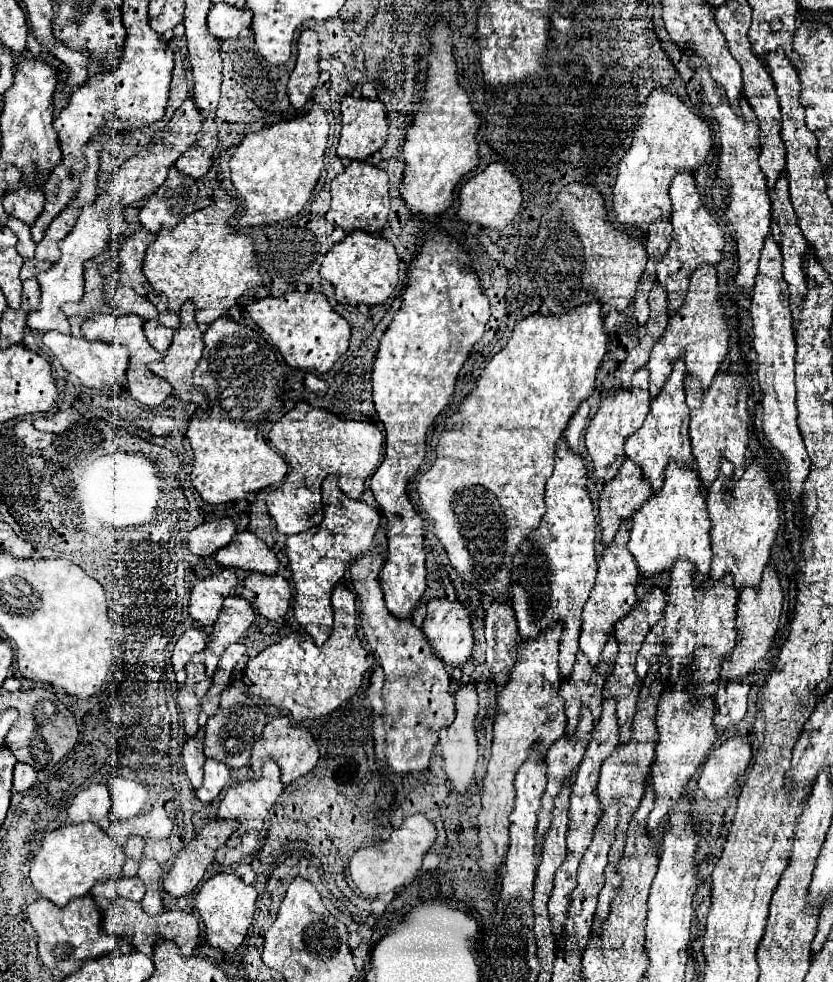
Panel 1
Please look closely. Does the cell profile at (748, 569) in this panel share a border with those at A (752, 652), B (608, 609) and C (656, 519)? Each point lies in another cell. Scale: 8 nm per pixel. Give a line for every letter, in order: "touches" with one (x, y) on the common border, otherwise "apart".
A: touches (757, 585)
B: apart
C: touches (708, 533)

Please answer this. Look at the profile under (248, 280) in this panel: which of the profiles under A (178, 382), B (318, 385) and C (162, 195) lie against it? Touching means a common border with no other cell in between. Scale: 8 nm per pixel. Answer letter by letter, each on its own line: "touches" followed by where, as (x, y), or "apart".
A: touches (194, 309)
B: apart
C: touches (176, 224)

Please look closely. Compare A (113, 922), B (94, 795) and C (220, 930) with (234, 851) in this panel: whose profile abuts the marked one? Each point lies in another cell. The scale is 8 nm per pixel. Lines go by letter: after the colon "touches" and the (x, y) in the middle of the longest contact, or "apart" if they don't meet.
A: apart
B: apart
C: touches (242, 880)

